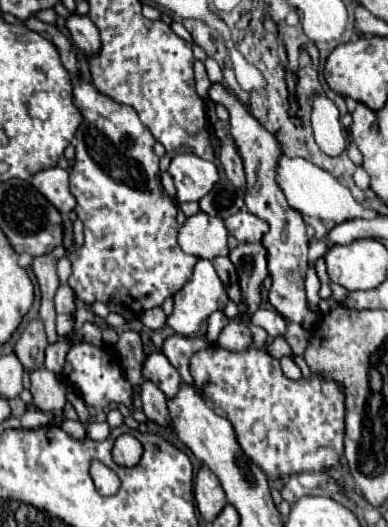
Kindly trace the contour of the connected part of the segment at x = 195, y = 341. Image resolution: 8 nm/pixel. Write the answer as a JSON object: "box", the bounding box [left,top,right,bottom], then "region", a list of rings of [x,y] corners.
{"box":[163,335,207,385],"region":[[[171,335],[171,337],[165,339],[163,353],[165,353],[165,357],[169,359],[169,363],[181,373],[183,381],[193,385],[191,373],[189,373],[189,357],[191,357],[195,351],[205,349],[205,347],[207,347],[207,337],[205,337],[205,335],[191,335],[191,337]]]}

